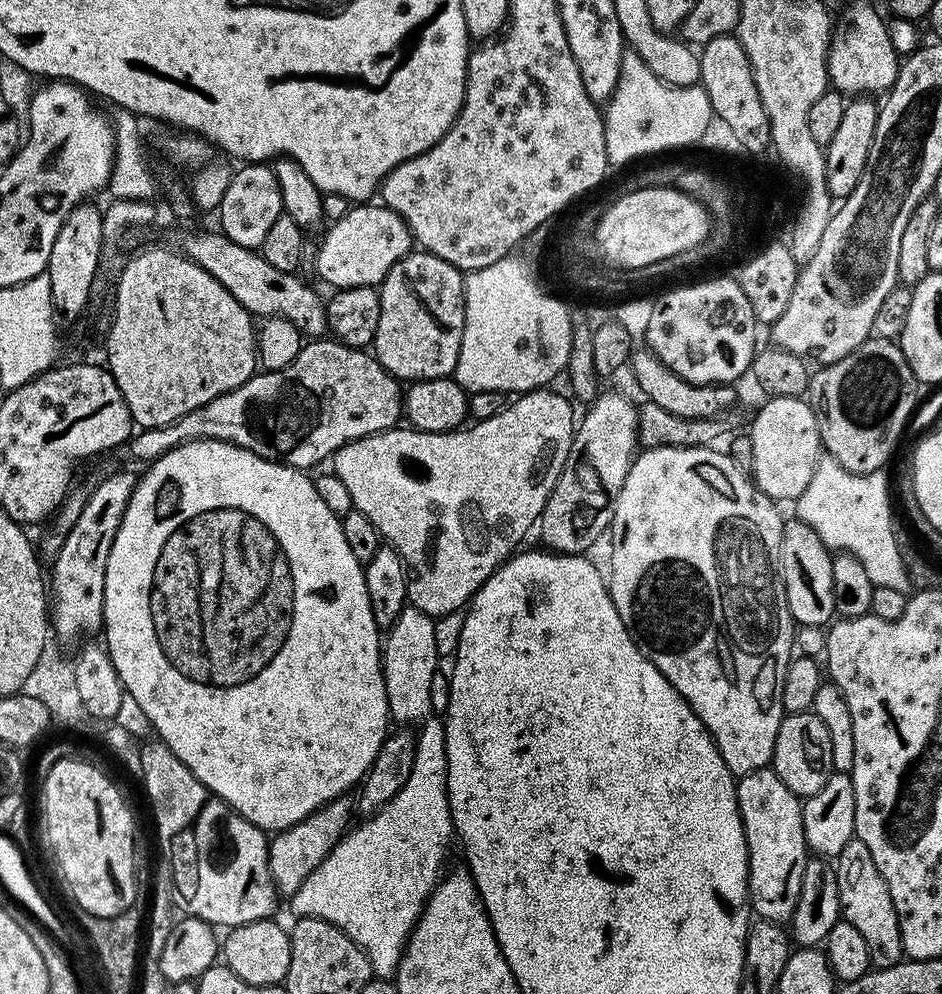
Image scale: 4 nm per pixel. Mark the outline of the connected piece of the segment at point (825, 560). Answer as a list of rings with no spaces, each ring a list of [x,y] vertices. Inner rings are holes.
[[[798,518],[791,519],[784,520],[784,541],[780,547],[780,574],[784,578],[786,602],[797,625],[821,627],[837,615],[832,573],[833,553],[824,545],[822,538],[814,534],[809,524]]]

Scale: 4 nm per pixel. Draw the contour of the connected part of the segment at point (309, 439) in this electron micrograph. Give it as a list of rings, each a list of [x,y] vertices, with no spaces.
[[[312,338],[301,347],[298,358],[294,358],[294,362],[290,362],[290,366],[286,366],[280,372],[270,372],[267,370],[257,371],[249,380],[242,382],[242,386],[238,386],[234,390],[230,390],[226,394],[222,394],[218,398],[214,398],[210,402],[206,402],[206,406],[198,406],[198,410],[190,410],[190,414],[182,414],[182,418],[175,420],[173,424],[166,426],[154,426],[153,428],[145,428],[137,431],[135,435],[129,439],[127,444],[120,445],[118,455],[124,460],[141,460],[141,465],[147,466],[153,460],[162,458],[162,454],[166,454],[170,450],[174,450],[178,446],[182,446],[186,442],[194,442],[195,440],[221,440],[222,442],[230,442],[234,446],[242,446],[246,450],[250,450],[254,454],[258,454],[267,460],[279,460],[282,464],[288,464],[292,468],[301,470],[312,470],[315,464],[327,461],[336,455],[336,451],[343,444],[349,444],[355,440],[361,440],[363,436],[374,436],[382,432],[388,431],[390,428],[397,427],[402,420],[402,384],[395,376],[390,375],[383,366],[376,361],[375,355],[371,351],[363,348],[351,348],[340,343],[335,338]]]

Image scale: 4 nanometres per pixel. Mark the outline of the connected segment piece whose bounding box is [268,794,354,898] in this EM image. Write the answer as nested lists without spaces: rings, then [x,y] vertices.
[[[345,794],[314,810],[302,822],[283,828],[269,839],[268,865],[272,880],[276,884],[276,891],[281,897],[291,898],[296,895],[302,882],[310,878],[312,871],[328,857],[330,850],[344,833],[349,831],[353,823],[352,816],[354,817],[354,800],[351,795]]]

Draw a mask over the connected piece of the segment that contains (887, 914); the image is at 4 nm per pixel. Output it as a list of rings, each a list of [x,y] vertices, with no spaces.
[[[855,838],[846,842],[846,846],[842,846],[842,854],[834,857],[834,871],[838,882],[841,917],[850,922],[850,926],[855,926],[862,938],[866,938],[873,965],[876,968],[889,968],[901,963],[905,954],[898,914],[894,910],[894,898],[890,898],[890,886],[886,886],[886,878],[882,878],[878,866],[874,866],[874,858],[870,858],[866,842]]]

